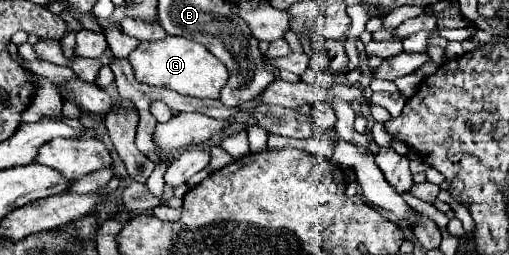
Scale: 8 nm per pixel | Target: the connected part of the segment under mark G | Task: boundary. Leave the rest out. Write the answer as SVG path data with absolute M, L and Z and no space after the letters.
M167 36L157 42L141 42L129 54L127 60L139 82L145 82L149 86L169 88L183 96L193 96L193 98L219 98L221 88L229 80L229 70L223 66L219 58L215 58L203 44L179 36Z

